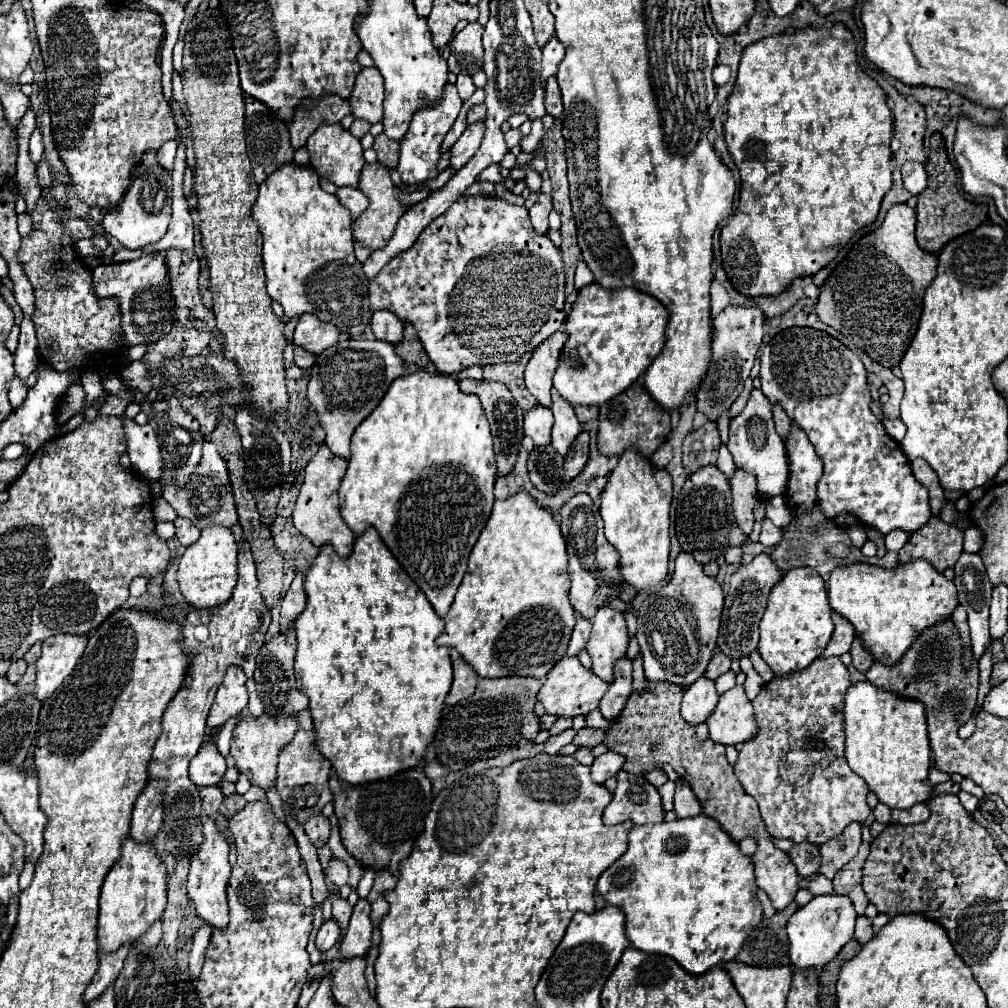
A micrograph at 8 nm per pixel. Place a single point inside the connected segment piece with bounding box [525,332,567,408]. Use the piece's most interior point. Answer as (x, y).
(539, 372)

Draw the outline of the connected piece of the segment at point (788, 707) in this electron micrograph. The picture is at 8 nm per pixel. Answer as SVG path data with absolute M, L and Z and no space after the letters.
M817 658L807 670L795 672L787 678L775 676L753 700L759 734L741 748L739 760L735 764L735 776L745 792L757 800L769 834L797 844L809 842L813 846L821 846L833 836L841 834L851 822L863 824L871 814L871 808L865 802L869 790L845 760L843 708L849 686L849 672L839 658Z

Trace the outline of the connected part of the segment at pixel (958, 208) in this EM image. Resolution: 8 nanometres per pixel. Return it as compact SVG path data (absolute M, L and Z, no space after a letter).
M933 136L929 140L929 160L927 160L927 188L917 196L917 244L925 252L941 252L941 248L951 242L953 238L967 234L981 226L987 218L987 206L973 204L963 200L961 188L959 188L959 176L955 168L951 166L941 136Z

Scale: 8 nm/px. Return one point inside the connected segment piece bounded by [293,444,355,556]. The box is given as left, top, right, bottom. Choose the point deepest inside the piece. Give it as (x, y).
(316, 515)

